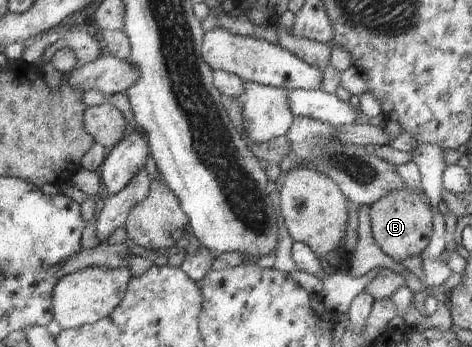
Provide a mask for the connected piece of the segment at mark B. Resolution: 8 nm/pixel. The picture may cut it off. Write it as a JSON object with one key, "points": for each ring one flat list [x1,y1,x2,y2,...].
{"points":[[410,186,390,192,388,196,380,198,378,202,371,205,371,228,373,238,377,246,392,260,400,262,410,256,422,256,430,246,432,235,434,235,434,206,425,192,416,192]]}

